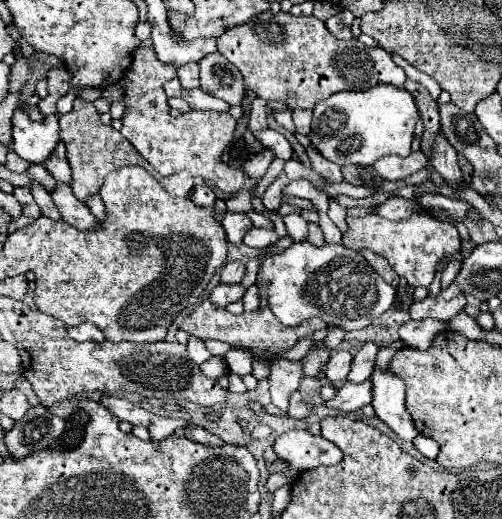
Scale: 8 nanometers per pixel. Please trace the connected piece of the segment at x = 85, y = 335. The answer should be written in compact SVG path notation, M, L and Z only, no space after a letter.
M81 324L81 326L73 326L73 328L67 328L69 336L75 338L77 342L87 342L87 340L93 340L93 342L103 342L105 336L103 332L95 326L95 324Z

